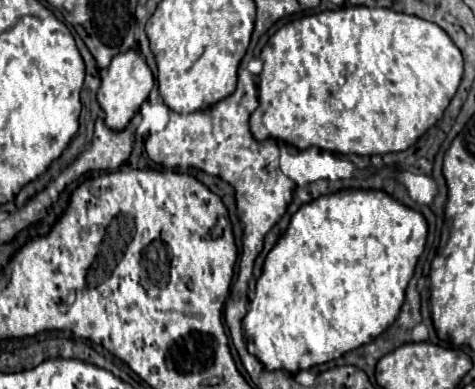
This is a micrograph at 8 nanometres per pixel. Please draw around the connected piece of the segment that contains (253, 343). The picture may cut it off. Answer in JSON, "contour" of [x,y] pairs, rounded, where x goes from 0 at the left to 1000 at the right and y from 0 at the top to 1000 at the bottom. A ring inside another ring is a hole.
{"contour":[[[720,486],[720,491],[695,496],[695,501],[678,501],[661,517],[653,517],[653,522],[636,527],[615,553],[598,604],[585,609],[585,620],[577,625],[577,635],[560,656],[556,681],[552,681],[552,702],[539,717],[535,763],[526,769],[522,799],[509,820],[509,856],[514,856],[514,882],[518,882],[522,907],[535,913],[560,949],[598,949],[606,959],[623,959],[623,954],[653,949],[661,938],[712,923],[741,897],[754,897],[771,882],[783,882],[783,871],[792,871],[804,851],[813,851],[834,825],[834,815],[842,805],[842,789],[851,779],[855,733],[867,717],[880,661],[888,656],[893,630],[897,630],[897,594],[901,594],[901,578],[897,578],[897,563],[893,563],[888,548],[859,537],[851,522],[842,522],[838,512],[829,512],[825,501],[817,501],[813,491],[800,491],[800,486],[775,486],[775,491],[766,491],[766,486]]]}

